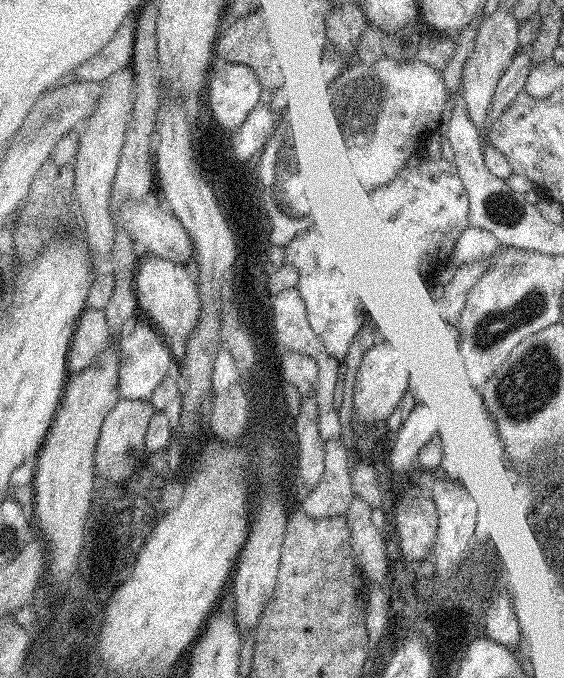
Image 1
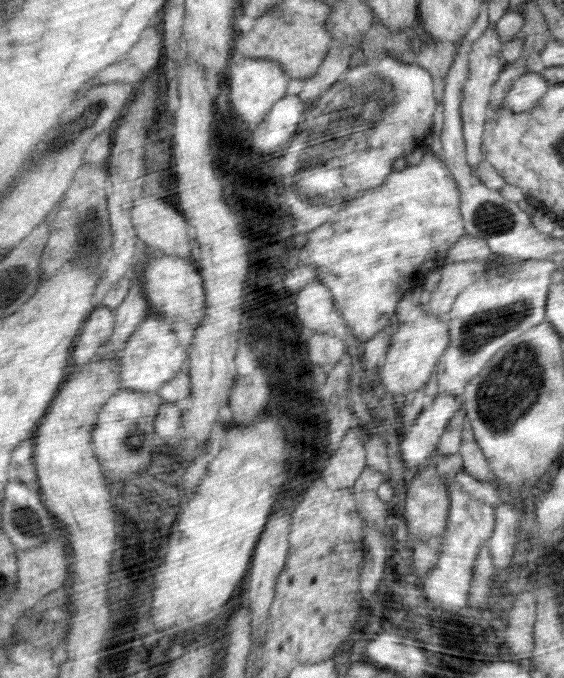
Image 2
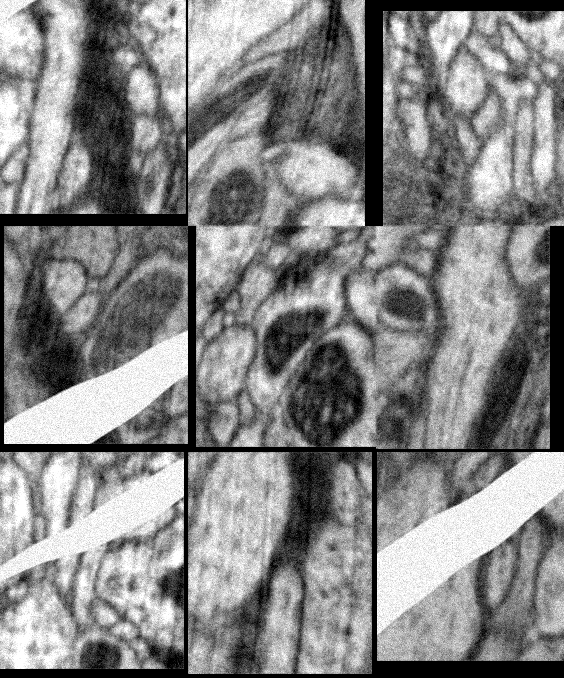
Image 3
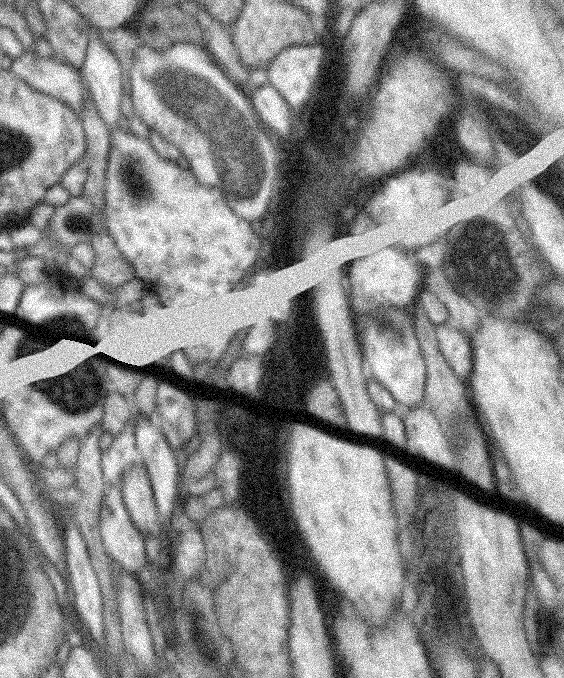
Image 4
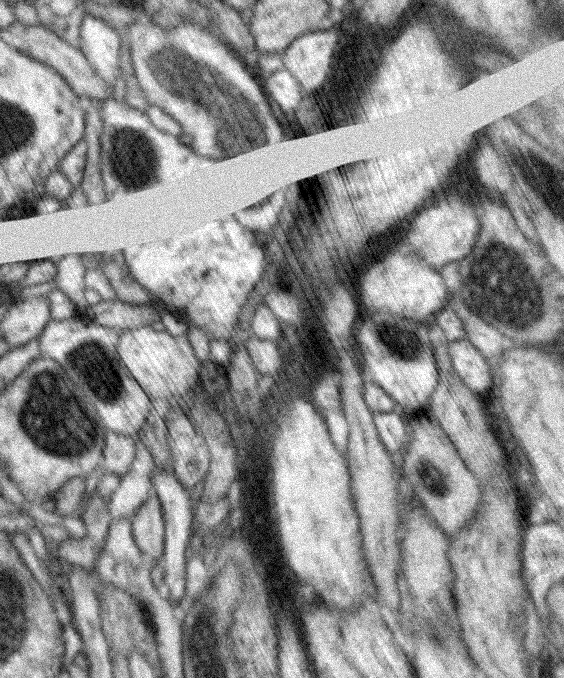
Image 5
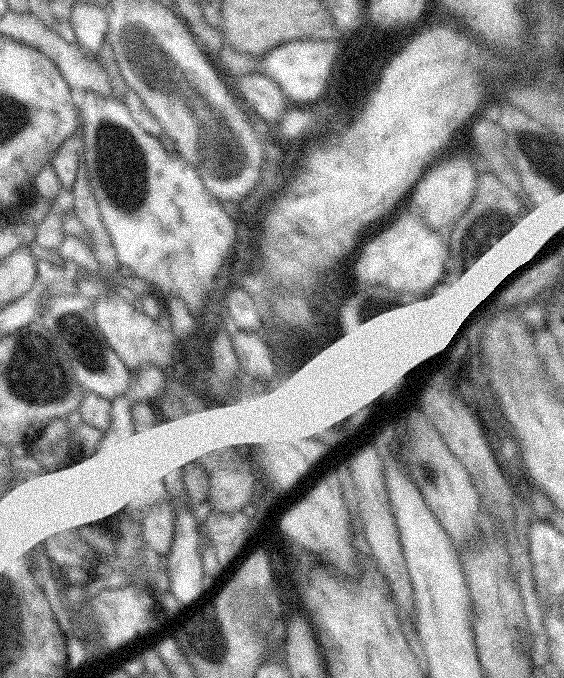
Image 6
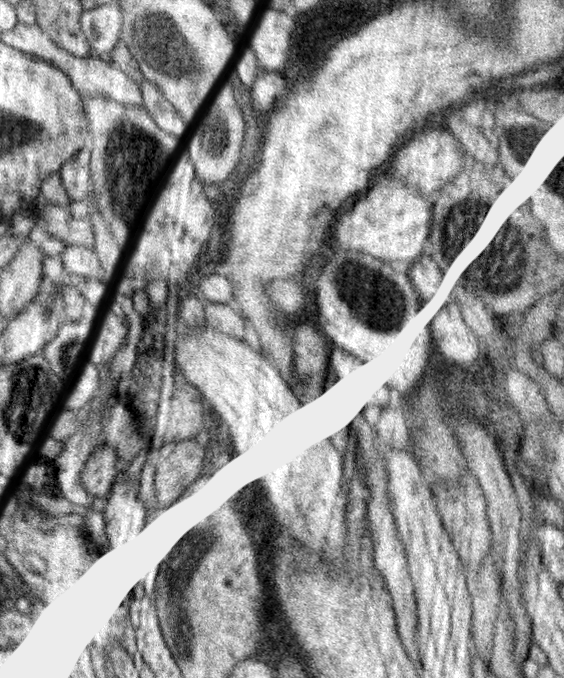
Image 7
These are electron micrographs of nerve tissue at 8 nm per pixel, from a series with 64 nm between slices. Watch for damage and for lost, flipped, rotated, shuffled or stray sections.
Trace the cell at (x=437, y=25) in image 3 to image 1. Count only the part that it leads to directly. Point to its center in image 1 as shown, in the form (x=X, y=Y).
(x=426, y=421)

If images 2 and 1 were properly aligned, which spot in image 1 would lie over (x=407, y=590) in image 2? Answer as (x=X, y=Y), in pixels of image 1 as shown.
(x=408, y=609)

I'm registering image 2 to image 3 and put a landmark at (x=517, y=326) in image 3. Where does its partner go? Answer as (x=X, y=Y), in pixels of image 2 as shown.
(x=123, y=530)

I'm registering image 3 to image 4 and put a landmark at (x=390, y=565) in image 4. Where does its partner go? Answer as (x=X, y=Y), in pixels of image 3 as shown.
(x=200, y=562)

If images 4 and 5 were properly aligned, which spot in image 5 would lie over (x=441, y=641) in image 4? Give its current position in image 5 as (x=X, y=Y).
(x=428, y=657)

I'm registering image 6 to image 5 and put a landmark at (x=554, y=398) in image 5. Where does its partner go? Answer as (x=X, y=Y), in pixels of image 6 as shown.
(x=531, y=360)

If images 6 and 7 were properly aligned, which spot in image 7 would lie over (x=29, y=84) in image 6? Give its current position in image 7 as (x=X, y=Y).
(x=40, y=101)

